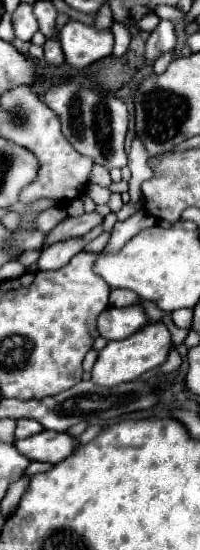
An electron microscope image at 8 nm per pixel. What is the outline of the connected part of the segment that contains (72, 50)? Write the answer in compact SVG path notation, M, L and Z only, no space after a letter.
M69 21L59 33L59 43L63 47L65 61L77 69L89 67L113 53L113 33L81 21Z

